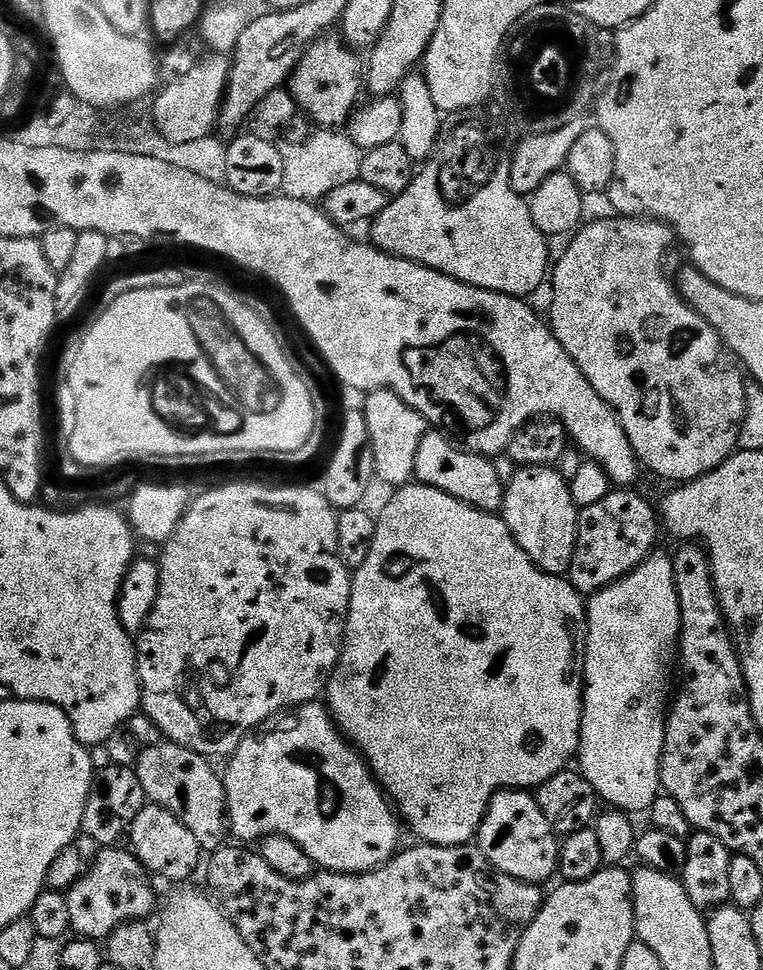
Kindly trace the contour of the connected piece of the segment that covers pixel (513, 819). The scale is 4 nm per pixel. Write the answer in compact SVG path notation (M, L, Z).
M505 788L494 794L480 824L478 846L499 872L527 884L544 886L551 876L557 875L560 845L557 832L546 822L546 814L542 814L531 791Z

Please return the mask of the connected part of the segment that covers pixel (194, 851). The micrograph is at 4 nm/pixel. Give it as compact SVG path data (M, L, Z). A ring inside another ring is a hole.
M151 802L145 803L138 818L134 818L134 822L128 827L126 840L132 855L140 860L140 865L153 877L161 876L162 879L176 884L172 886L180 886L191 881L188 879L199 868L201 871L202 849L198 838L194 838L194 834L190 834L190 830L186 830L186 826L182 826L182 822L178 822L178 818L174 818L174 814L170 814L170 810L162 806Z

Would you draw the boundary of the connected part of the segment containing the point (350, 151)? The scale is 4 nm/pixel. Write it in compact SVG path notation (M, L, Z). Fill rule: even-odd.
M319 129L307 140L281 143L283 156L283 195L295 200L317 203L328 196L330 190L360 179L364 150L340 130Z

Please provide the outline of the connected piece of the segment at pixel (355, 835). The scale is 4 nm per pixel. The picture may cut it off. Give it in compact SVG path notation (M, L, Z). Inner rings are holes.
M323 703L302 704L270 717L244 737L227 764L222 779L228 795L228 827L231 835L240 839L237 841L259 842L266 836L285 836L306 850L317 869L347 873L373 872L401 847L402 821L395 807L363 755L336 727L332 713Z

